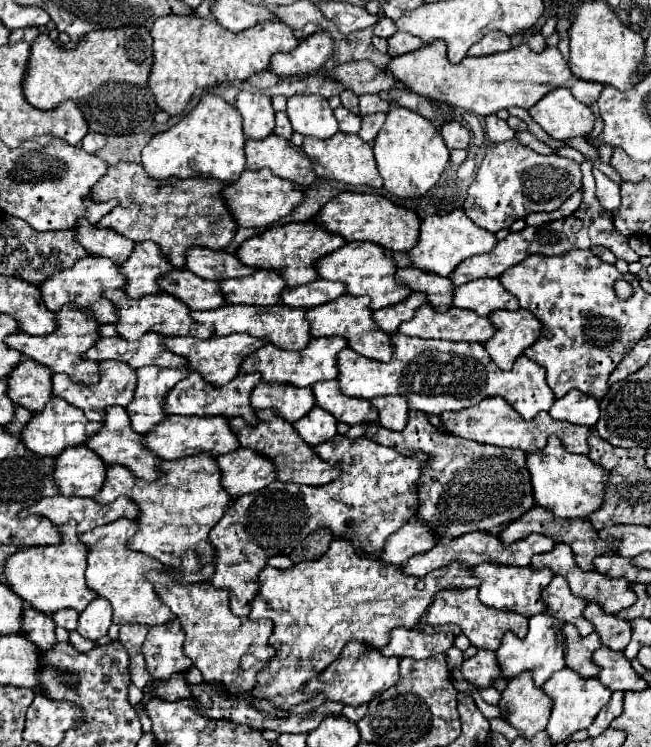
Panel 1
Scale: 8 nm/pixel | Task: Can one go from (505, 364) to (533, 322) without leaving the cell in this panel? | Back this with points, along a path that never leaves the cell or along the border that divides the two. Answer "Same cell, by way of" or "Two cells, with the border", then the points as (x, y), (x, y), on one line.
Same cell, by way of (512, 344), (516, 336)

